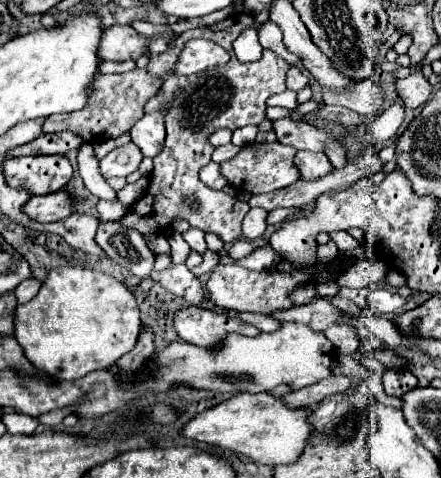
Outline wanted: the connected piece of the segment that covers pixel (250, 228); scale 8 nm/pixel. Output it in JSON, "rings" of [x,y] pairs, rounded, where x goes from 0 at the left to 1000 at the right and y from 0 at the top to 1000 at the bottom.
{"rings":[[[569,437],[556,458],[551,458],[551,483],[546,483],[546,496],[560,500],[560,504],[574,504],[583,496],[596,492],[605,467],[601,467],[601,454],[605,454],[605,441],[601,437]]]}

